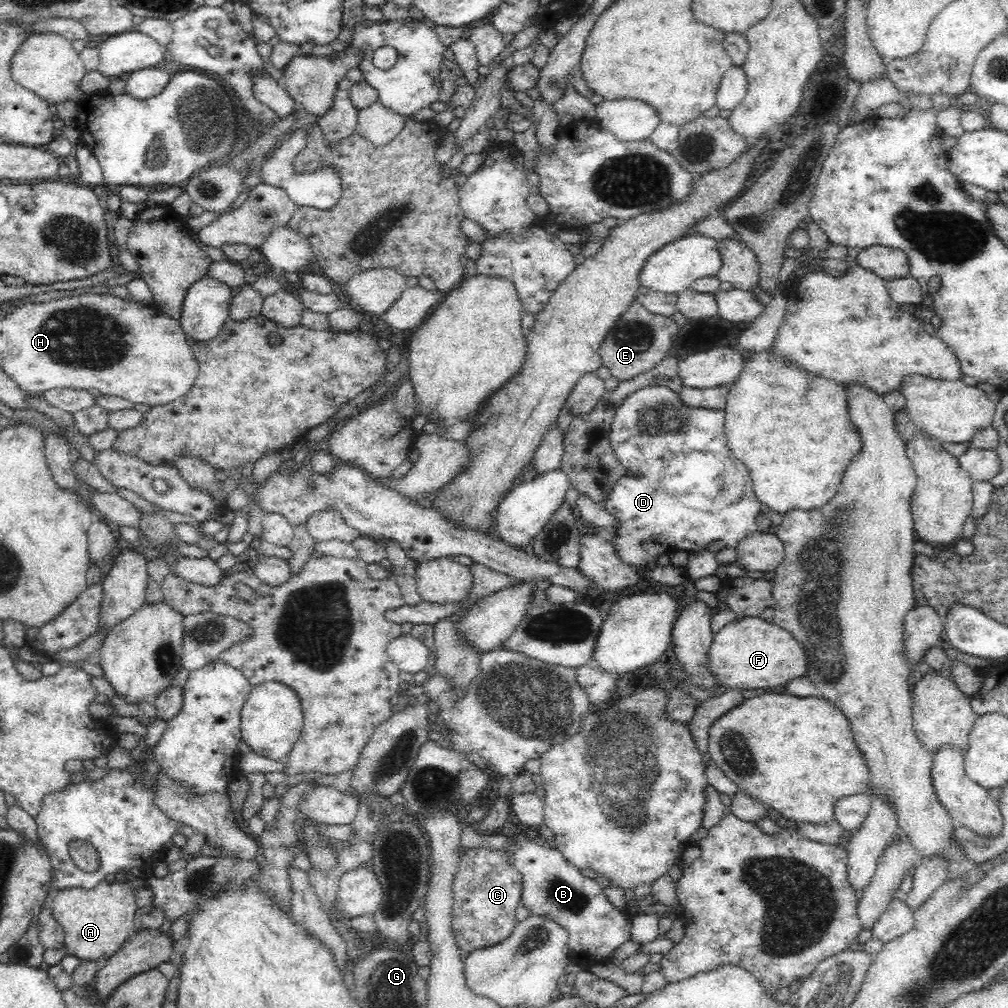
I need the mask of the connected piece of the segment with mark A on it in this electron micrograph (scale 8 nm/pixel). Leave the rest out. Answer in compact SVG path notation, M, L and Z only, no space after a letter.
M104 880L90 890L82 888L58 889L52 894L52 917L65 932L65 952L81 960L100 964L109 959L129 939L134 931L136 900L128 883L109 883Z

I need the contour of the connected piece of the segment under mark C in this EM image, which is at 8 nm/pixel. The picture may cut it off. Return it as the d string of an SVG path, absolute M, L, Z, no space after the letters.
M476 848L462 852L453 880L451 928L455 942L466 955L506 940L517 925L516 908L520 904L522 877L506 859L506 850Z

